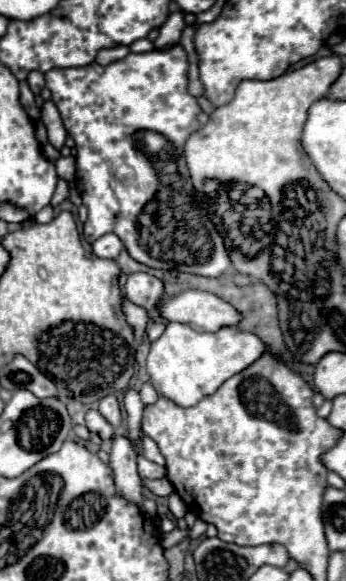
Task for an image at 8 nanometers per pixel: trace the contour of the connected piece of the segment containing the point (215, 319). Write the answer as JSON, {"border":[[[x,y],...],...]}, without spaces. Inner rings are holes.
{"border":[[[195,289],[167,299],[163,305],[159,305],[159,309],[167,321],[185,323],[197,331],[209,333],[215,333],[217,329],[229,325],[239,327],[243,321],[243,315],[233,305],[213,293]]]}

